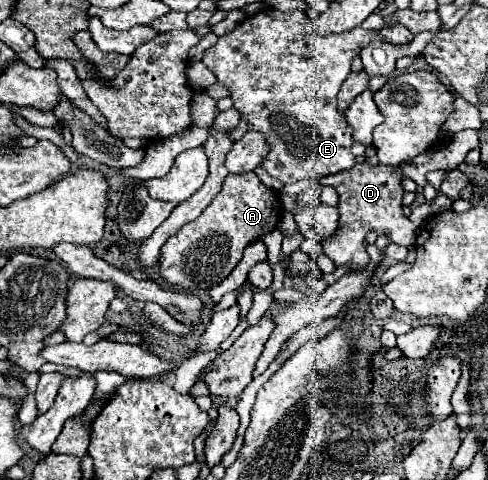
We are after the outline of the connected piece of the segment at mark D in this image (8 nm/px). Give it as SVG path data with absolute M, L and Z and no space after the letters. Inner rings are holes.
M357 162L351 170L343 174L331 174L321 178L321 184L333 186L339 192L339 214L341 214L341 228L335 236L323 242L325 254L335 262L335 266L349 264L351 270L363 270L369 262L369 254L365 250L365 236L375 230L377 234L389 234L391 242L397 242L405 248L413 248L417 238L417 228L409 222L401 208L401 198L405 194L401 182L403 174L399 174L399 166L383 166L383 164L369 164Z

